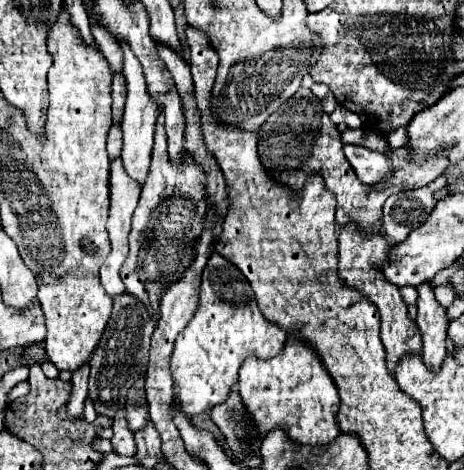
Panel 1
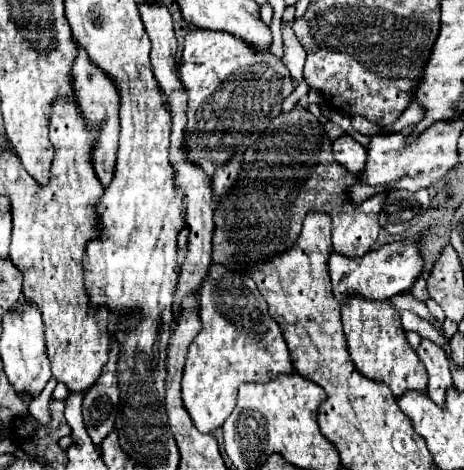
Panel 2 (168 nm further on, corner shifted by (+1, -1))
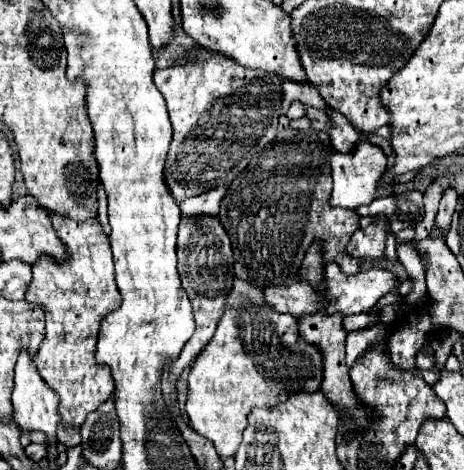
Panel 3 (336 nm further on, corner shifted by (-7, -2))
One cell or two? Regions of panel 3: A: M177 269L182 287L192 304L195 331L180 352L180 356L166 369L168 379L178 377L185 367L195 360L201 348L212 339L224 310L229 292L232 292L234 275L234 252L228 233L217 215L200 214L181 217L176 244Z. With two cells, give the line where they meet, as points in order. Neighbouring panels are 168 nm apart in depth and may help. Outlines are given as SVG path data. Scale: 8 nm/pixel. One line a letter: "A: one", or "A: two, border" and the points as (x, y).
A: one

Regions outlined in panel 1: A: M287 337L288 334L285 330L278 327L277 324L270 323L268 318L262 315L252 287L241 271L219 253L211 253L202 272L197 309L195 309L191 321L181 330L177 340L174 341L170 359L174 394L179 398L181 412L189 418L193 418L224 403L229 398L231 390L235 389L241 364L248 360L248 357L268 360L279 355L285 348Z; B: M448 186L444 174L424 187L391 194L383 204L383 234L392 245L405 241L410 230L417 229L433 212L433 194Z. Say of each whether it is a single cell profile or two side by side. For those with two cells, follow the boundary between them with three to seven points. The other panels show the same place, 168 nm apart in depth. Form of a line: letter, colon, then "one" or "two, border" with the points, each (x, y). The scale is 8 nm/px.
A: one
B: one

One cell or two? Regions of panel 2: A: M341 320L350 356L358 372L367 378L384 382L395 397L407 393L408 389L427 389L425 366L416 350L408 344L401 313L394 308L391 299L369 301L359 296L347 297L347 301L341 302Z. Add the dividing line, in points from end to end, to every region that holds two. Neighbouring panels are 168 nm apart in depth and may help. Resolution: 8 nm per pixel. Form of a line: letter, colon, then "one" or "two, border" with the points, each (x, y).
A: one

